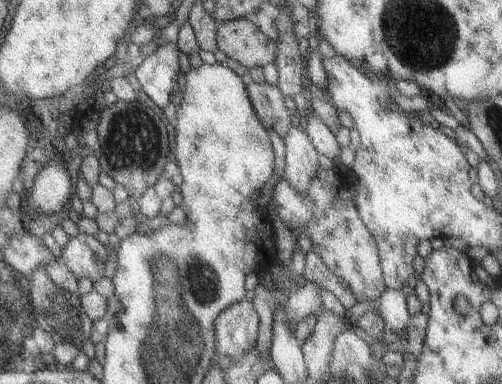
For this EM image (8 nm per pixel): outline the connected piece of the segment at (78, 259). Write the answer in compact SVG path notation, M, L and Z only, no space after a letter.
M76 232L61 248L59 258L64 267L76 277L86 277L91 282L103 276L107 249L93 235Z

